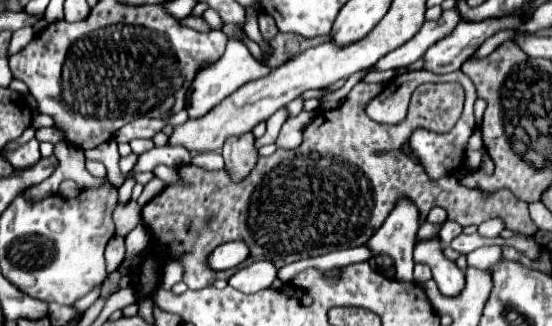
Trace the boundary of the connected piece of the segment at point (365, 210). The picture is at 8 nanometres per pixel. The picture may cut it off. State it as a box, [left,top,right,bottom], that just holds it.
[129,82,533,296]

